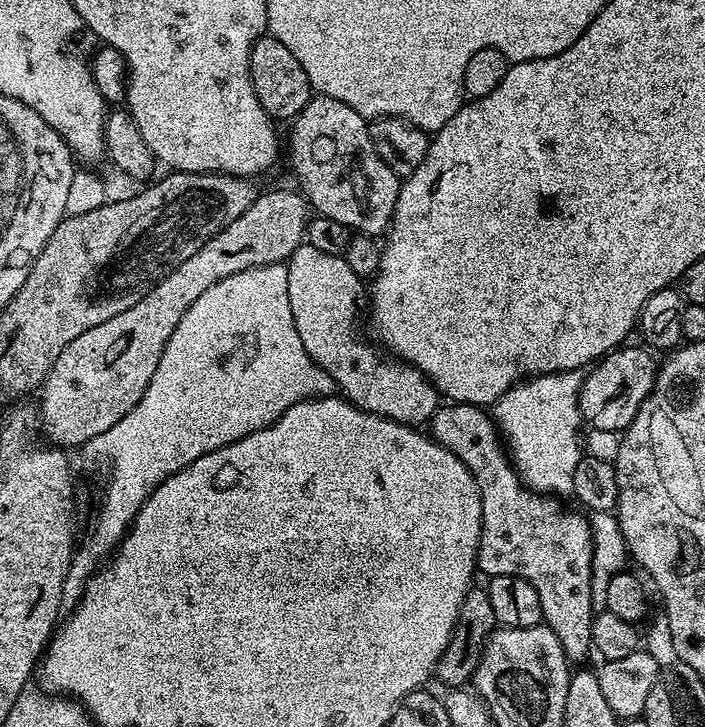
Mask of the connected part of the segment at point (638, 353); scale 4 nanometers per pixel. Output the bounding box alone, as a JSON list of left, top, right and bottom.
[580,346,658,433]

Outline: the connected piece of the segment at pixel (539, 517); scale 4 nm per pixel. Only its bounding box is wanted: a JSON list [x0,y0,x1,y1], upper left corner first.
[430,403,594,661]

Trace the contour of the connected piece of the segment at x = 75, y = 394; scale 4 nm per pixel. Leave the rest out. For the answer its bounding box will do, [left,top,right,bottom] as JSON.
[38,188,310,450]

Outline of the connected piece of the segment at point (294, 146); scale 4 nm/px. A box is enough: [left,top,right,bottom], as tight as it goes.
[288,94,402,238]

